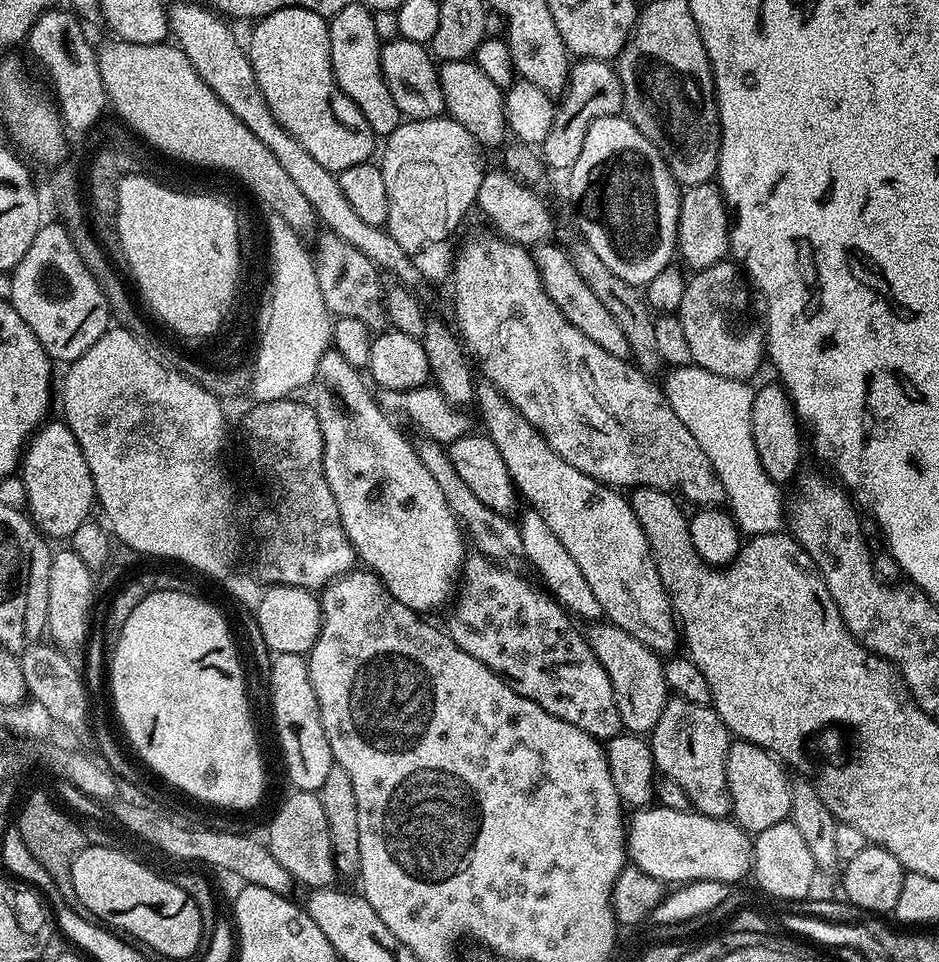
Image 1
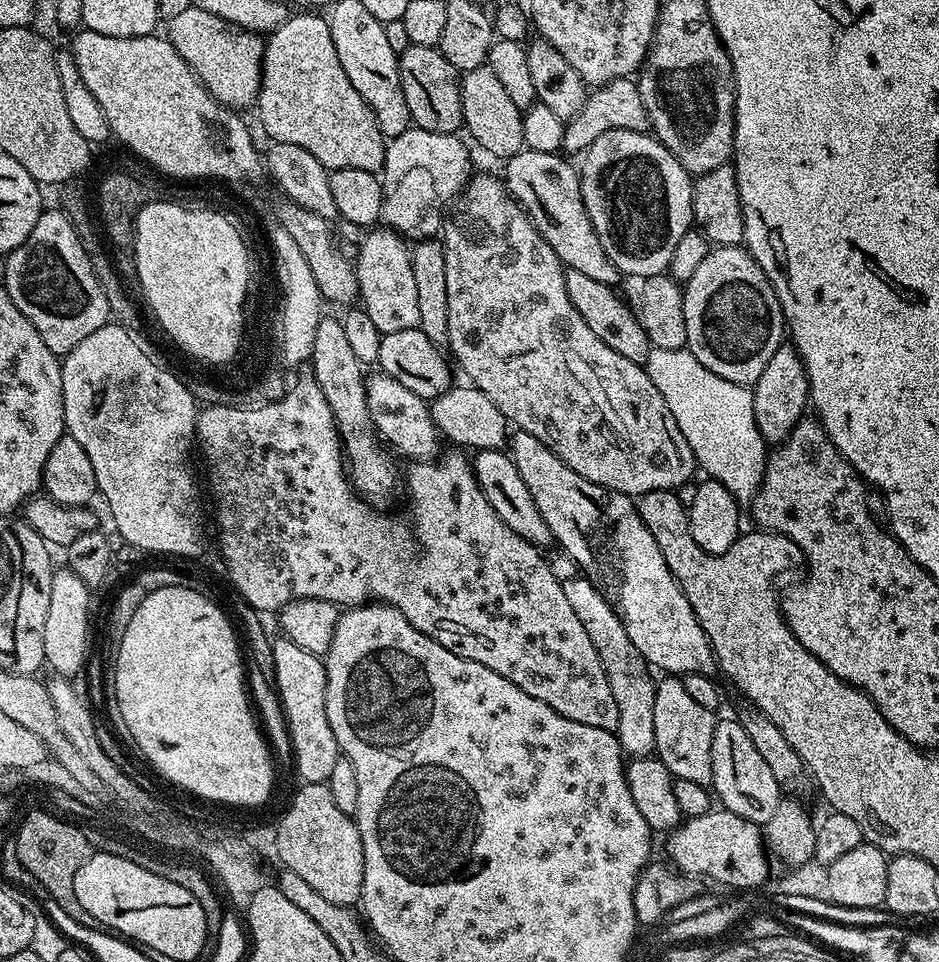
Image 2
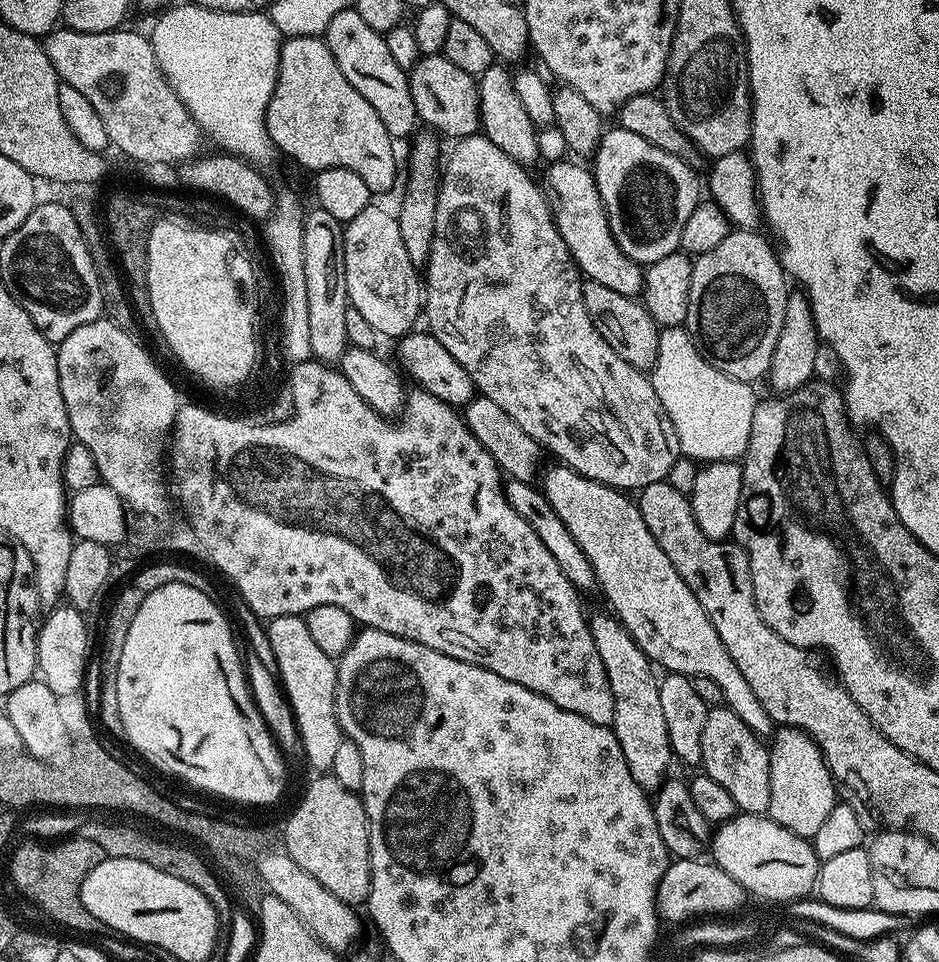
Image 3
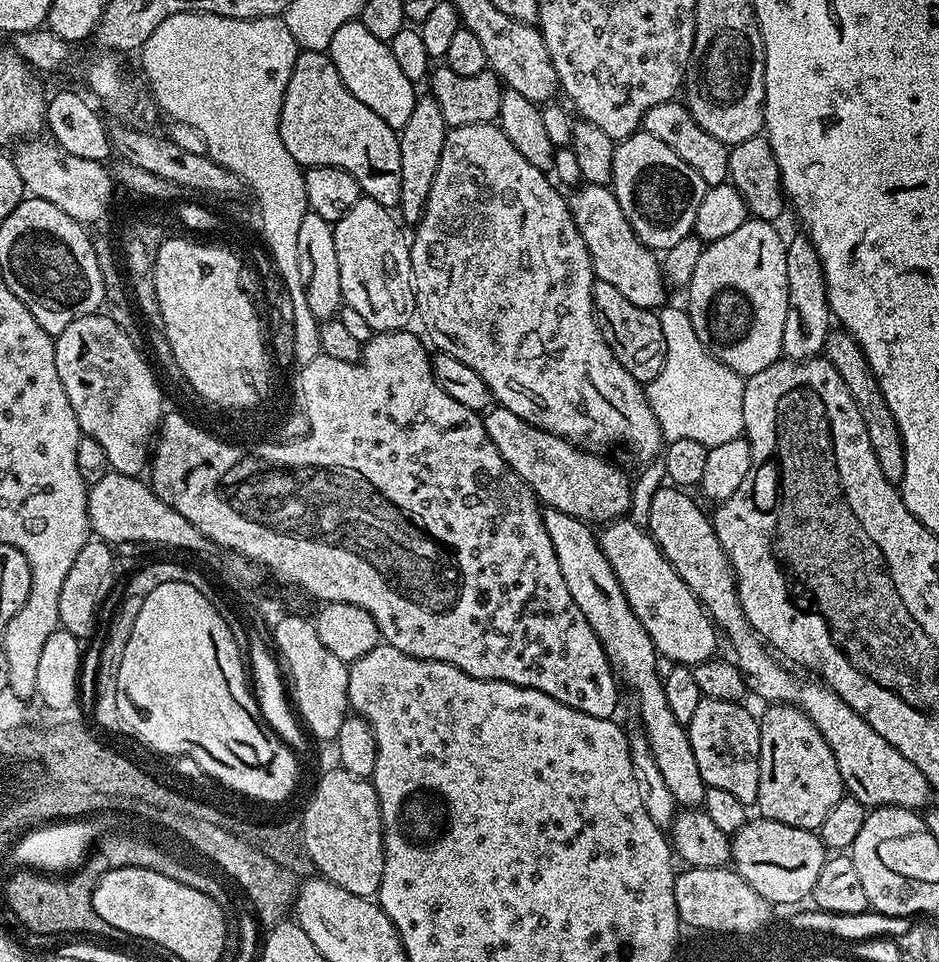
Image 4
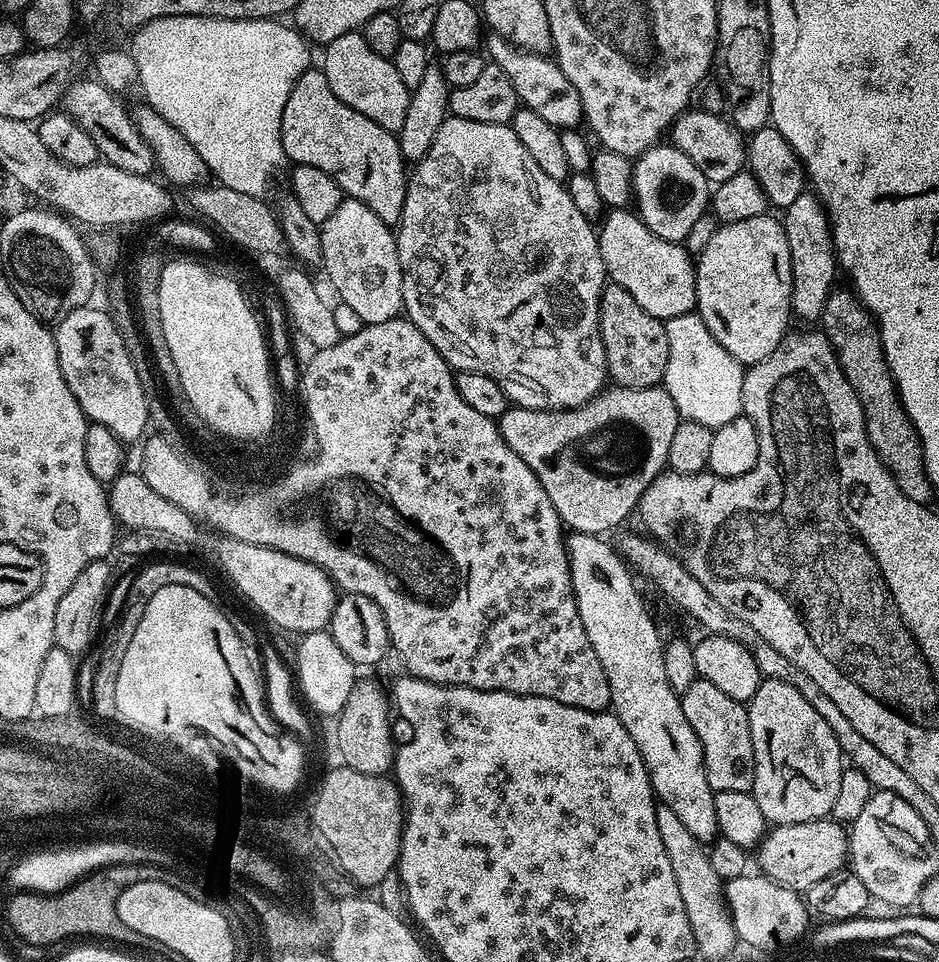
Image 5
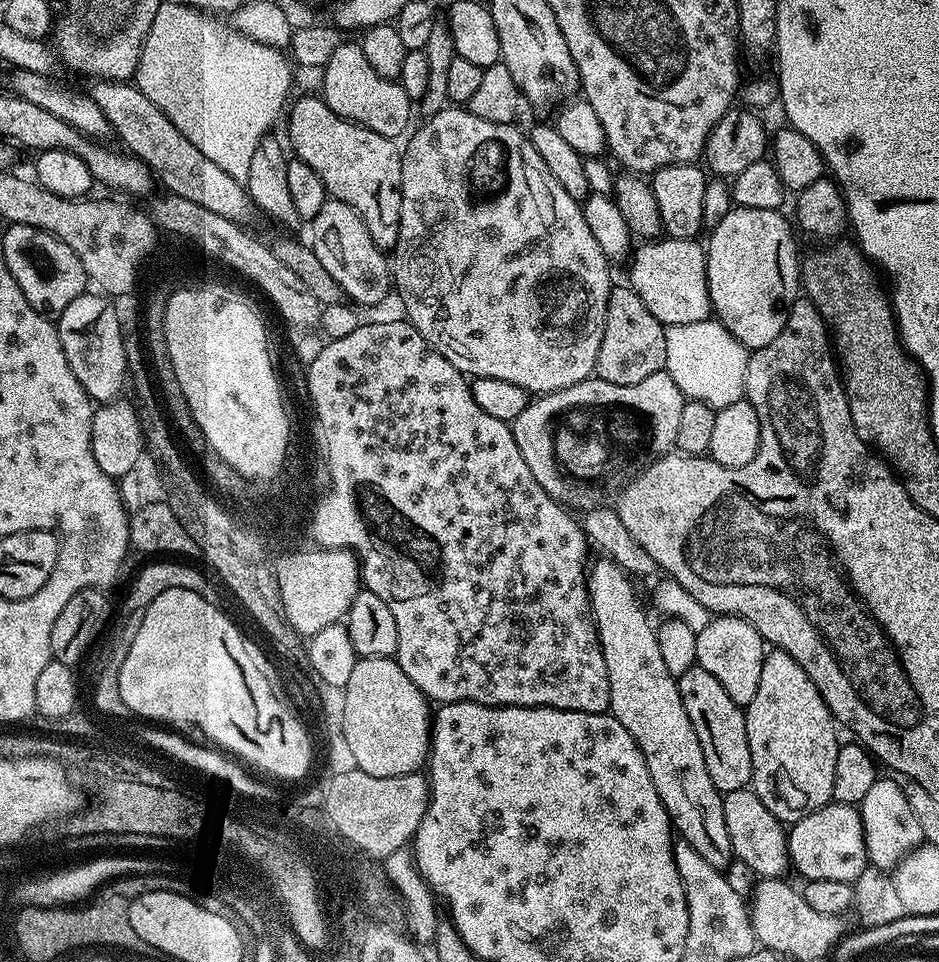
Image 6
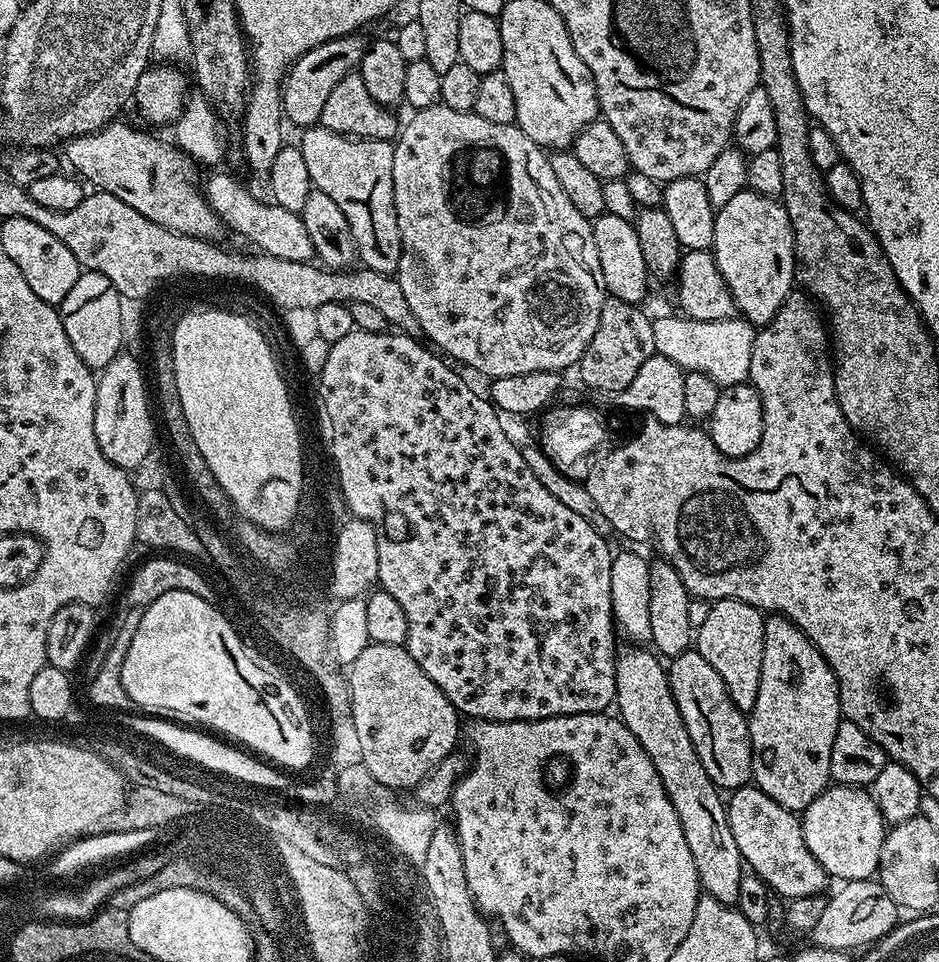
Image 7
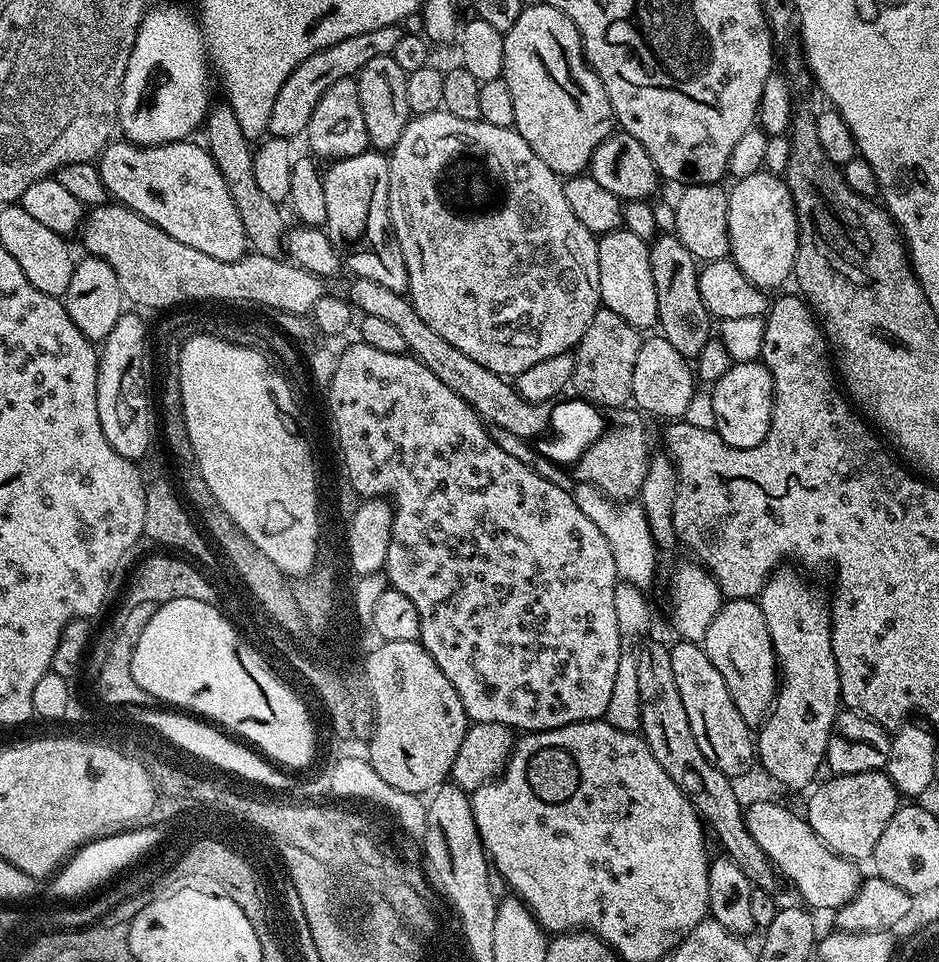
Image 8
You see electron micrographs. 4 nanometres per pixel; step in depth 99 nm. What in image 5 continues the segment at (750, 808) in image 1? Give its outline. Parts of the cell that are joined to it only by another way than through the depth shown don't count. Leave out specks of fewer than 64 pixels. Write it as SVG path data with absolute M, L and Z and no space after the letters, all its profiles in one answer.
M699 678L686 691L679 693L679 698L682 714L686 714L690 726L694 726L694 734L698 734L698 742L702 742L704 769L712 791L715 793L722 790L751 792L754 786L754 742L750 742L747 707L741 701L729 698L722 690L718 690L718 686Z

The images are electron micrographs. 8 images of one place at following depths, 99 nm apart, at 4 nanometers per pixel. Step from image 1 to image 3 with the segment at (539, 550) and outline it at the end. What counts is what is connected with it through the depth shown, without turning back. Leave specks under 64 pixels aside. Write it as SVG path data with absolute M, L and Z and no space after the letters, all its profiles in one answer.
M615 615L592 616L590 627L594 646L598 646L598 658L602 658L602 666L606 670L606 678L610 682L610 690L614 694L614 722L610 725L618 738L618 746L622 746L622 754L626 758L626 766L630 766L630 774L634 782L645 790L655 790L664 783L669 775L668 767L674 764L670 738L666 734L666 717L662 714L662 702L658 699L658 676L655 676L654 665L648 656L634 642L634 638L625 629Z

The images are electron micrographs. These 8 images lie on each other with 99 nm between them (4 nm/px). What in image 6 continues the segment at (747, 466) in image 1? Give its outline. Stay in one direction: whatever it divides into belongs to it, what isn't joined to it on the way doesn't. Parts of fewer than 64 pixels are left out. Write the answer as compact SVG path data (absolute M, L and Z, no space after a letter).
M709 318L702 322L667 325L664 333L664 366L670 378L678 382L678 390L682 390L685 398L697 400L717 410L730 406L730 402L741 400L750 352L742 342L738 342L738 338L734 338L734 334L730 334L730 330L726 330L726 326L722 326L715 318Z

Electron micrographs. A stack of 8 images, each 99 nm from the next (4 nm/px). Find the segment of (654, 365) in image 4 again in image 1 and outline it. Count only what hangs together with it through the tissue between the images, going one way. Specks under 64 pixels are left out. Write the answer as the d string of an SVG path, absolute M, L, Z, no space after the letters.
M540 242L531 249L546 294L550 294L554 306L558 306L565 318L574 326L578 326L578 330L582 330L582 334L586 334L590 342L602 346L602 350L606 350L606 354L614 354L614 358L628 360L632 354L630 342L626 342L626 334L622 334L618 321L610 315L606 306L602 306L602 302L594 295L594 290L590 290L586 282L582 282L582 274L574 270L574 262L568 257L567 251L552 243Z

